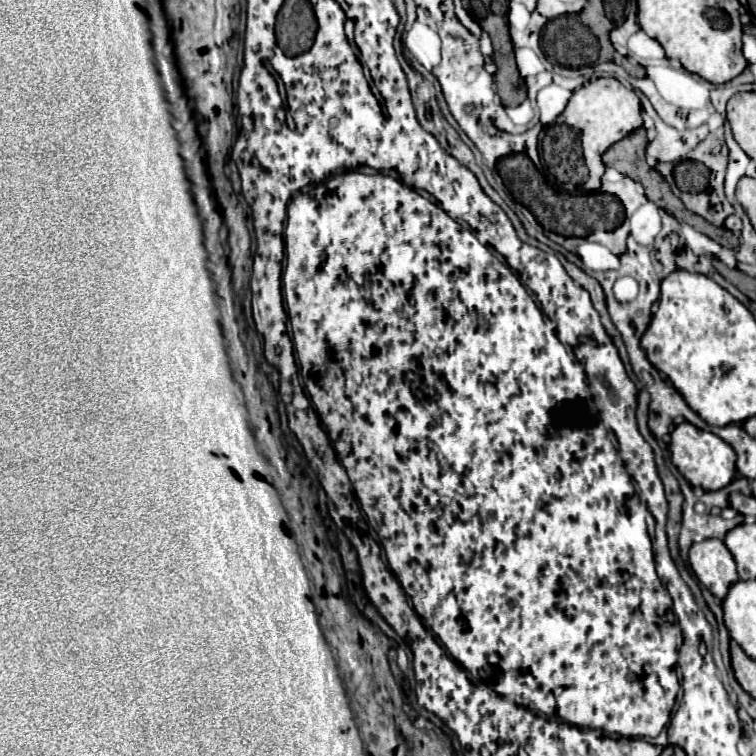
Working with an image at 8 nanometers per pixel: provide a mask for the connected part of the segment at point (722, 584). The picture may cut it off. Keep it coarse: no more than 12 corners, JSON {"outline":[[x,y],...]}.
{"outline":[[721,539],[689,549],[689,565],[717,599],[739,579]]}

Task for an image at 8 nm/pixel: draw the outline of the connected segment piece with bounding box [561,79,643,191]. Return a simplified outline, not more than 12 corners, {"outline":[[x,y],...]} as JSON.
{"outline":[[617,79],[573,91],[561,119],[581,131],[597,191],[601,155],[643,125],[641,103]]}

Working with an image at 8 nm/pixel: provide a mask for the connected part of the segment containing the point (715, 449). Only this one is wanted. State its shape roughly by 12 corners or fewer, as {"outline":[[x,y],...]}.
{"outline":[[685,421],[673,429],[673,465],[693,487],[731,483],[733,447]]}

